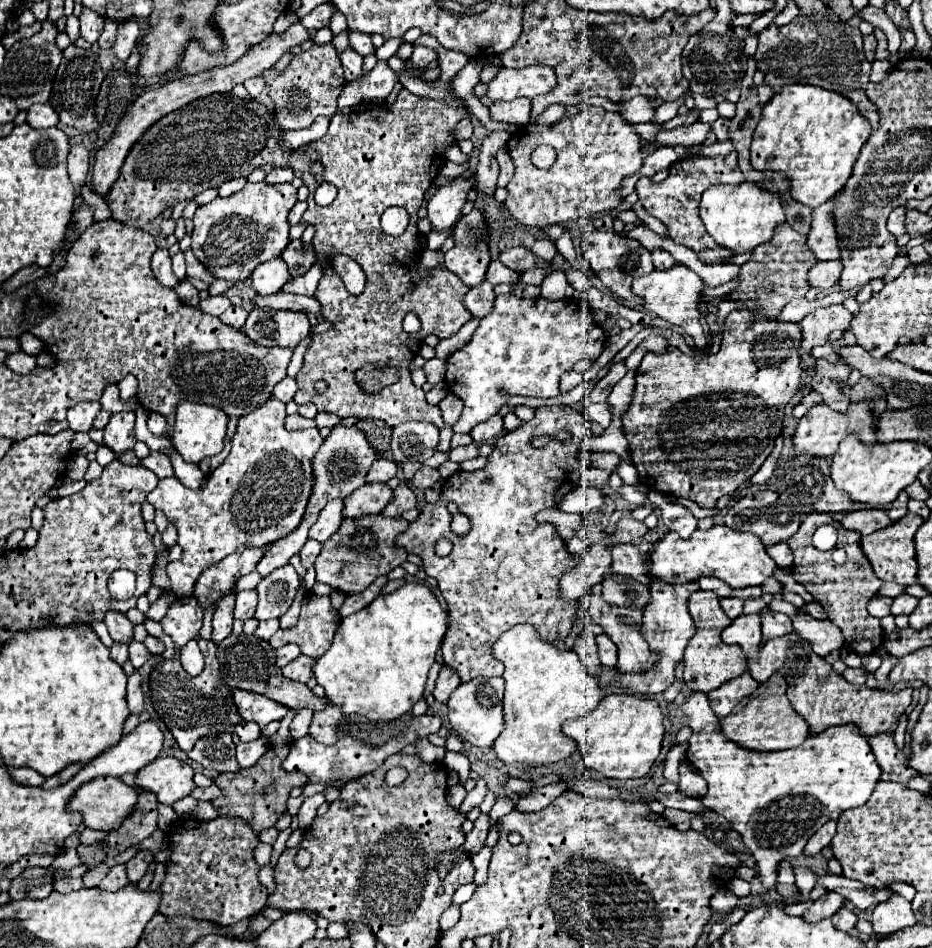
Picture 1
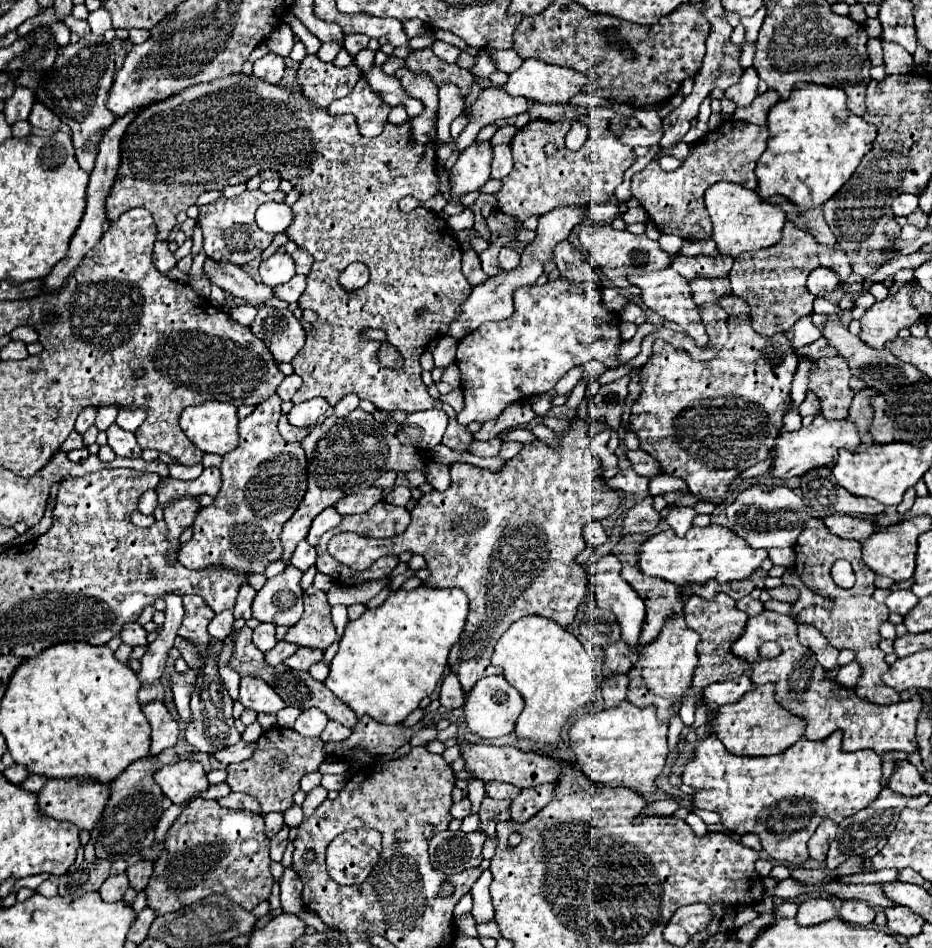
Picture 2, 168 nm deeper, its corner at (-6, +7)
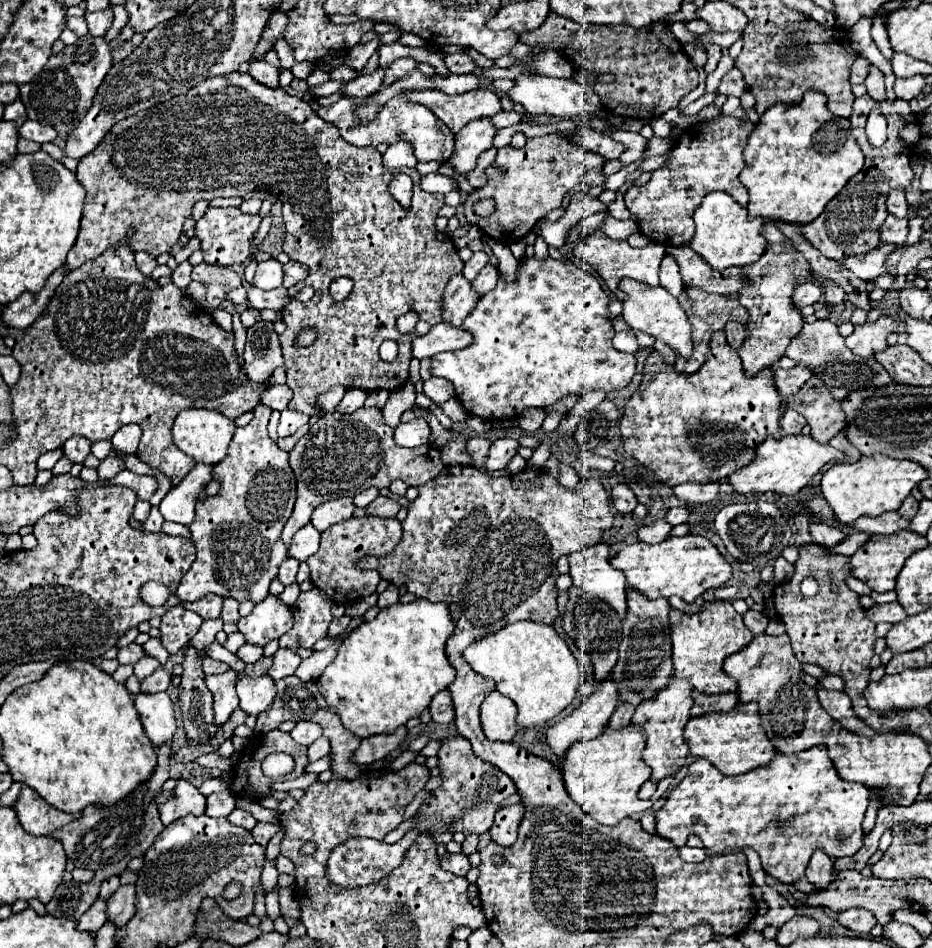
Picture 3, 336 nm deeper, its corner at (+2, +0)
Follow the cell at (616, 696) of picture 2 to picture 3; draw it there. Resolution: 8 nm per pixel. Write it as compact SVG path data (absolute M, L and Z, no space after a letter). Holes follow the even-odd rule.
M622 703L622 705L616 707L616 711L614 711L614 715L612 715L608 727L610 727L610 729L624 729L624 727L630 725L632 715L634 715L634 707Z

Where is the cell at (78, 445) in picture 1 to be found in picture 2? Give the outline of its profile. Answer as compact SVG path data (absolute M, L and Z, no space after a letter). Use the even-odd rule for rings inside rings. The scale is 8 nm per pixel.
M76 430L64 440L64 444L60 446L60 450L64 450L64 452L70 452L70 450L76 450L76 448L84 448L84 438L82 438L82 434L78 434Z

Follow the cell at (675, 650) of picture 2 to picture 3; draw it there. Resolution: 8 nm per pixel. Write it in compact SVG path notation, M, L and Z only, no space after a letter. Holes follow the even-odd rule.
M672 677L670 685L660 691L656 695L656 699L650 699L650 701L644 701L642 705L636 707L636 713L632 717L632 723L642 727L648 741L646 741L646 749L642 753L644 761L652 767L652 777L650 781L658 783L662 781L664 777L668 775L676 775L684 763L686 763L686 755L688 755L688 745L684 743L684 737L682 737L682 729L686 725L686 721L690 719L690 709L692 709L692 687L690 687L690 681L688 679L676 679Z

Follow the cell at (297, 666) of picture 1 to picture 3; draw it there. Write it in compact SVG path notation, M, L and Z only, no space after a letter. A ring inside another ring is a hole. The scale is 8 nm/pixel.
M280 647L273 655L273 663L268 670L268 675L273 679L282 679L293 675L301 663L300 651Z

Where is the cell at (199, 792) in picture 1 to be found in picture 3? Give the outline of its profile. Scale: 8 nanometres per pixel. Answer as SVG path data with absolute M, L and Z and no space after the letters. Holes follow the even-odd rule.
M230 789L212 793L208 797L206 815L208 817L228 817L234 811L234 803L236 803L236 797L232 797L232 791Z

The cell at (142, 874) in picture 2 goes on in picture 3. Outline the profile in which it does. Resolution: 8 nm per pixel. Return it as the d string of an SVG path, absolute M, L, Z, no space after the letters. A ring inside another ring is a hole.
M122 885L114 895L112 901L108 899L108 921L112 921L116 925L116 929L126 927L128 921L134 917L136 913L136 891L134 885Z

